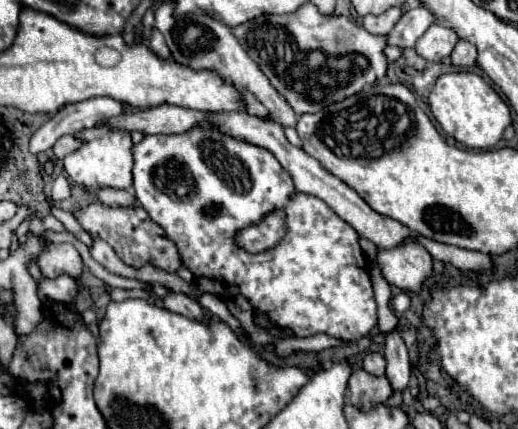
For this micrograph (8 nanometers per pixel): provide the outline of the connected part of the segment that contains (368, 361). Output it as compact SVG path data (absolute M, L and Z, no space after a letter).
M367 352L363 358L363 370L373 376L385 376L385 358L379 352Z

